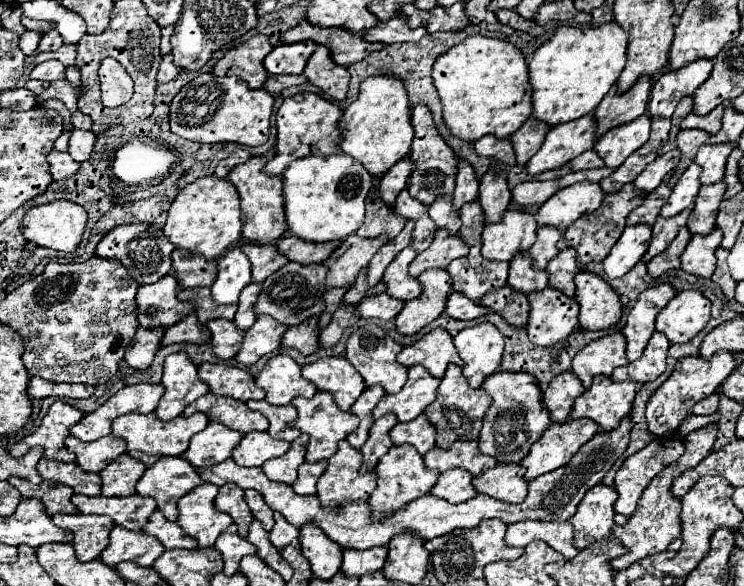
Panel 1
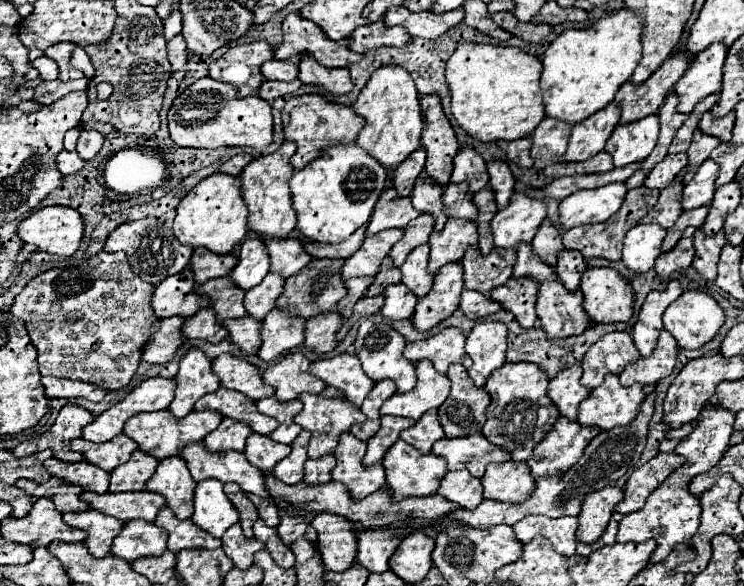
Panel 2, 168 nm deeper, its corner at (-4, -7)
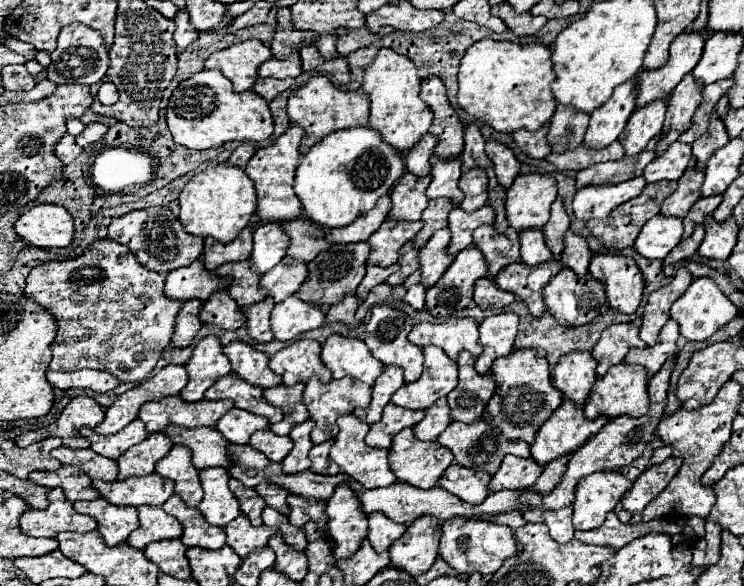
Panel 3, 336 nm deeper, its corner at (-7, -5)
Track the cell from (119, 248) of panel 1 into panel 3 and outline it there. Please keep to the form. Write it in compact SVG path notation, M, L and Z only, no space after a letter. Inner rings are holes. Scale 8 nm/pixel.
M148 207L140 211L130 211L128 215L118 217L108 225L108 237L126 245L138 257L138 261L146 265L146 269L156 273L170 273L174 269L194 263L202 255L204 241L202 237L188 235L182 229L178 217L172 215L168 207Z

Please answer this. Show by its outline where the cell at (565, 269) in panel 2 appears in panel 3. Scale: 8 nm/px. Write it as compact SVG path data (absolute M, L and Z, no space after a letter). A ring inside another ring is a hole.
M568 231L564 237L564 251L562 251L562 265L572 269L578 277L588 275L588 265L592 259L592 253L588 249L588 243L584 237Z

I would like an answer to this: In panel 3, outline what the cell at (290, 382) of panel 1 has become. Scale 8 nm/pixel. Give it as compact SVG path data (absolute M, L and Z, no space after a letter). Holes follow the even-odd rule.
M308 339L294 341L272 355L270 369L282 377L282 385L286 387L306 383L312 375L318 377L322 383L328 383L332 379L332 373L320 359L320 345Z

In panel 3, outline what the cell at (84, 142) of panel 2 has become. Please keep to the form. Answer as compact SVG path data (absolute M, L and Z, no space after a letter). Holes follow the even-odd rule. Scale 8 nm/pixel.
M90 123L90 125L86 125L86 129L76 137L76 143L78 143L80 147L88 147L88 145L92 145L92 143L100 141L100 139L104 137L104 133L106 133L106 131L108 131L108 127L106 127L106 125Z

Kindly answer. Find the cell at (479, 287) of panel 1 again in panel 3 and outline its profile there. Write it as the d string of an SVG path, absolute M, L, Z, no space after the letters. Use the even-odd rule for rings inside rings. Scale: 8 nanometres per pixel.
M482 225L474 231L474 247L478 247L488 263L486 279L494 279L506 265L520 261L520 241L514 229L496 233L492 225Z

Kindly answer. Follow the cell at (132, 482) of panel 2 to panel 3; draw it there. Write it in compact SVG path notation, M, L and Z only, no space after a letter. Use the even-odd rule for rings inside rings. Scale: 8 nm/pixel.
M152 433L142 443L130 447L120 459L118 459L118 479L128 477L144 477L154 473L156 465L168 451L172 449L170 439L164 433Z

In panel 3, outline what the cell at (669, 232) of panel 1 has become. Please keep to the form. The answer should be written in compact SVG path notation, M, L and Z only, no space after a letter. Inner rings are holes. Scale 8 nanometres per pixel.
M716 195L716 197L702 197L702 199L698 199L698 201L692 205L690 213L684 217L684 233L682 233L682 239L690 237L694 225L702 223L706 215L712 215L714 209L720 205L720 201L722 201L722 195Z

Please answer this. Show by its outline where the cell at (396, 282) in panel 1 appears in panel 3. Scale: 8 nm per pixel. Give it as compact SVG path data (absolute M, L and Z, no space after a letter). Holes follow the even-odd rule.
M440 229L436 231L430 241L420 249L418 261L420 261L420 273L422 273L422 285L432 287L442 273L446 271L446 267L452 263L454 257L450 257L446 253L446 247L450 243L450 231L448 229Z

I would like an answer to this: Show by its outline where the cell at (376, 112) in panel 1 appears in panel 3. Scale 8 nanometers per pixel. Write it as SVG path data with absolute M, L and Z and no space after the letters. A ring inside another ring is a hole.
M380 49L376 59L366 67L362 91L370 99L368 127L374 127L380 133L380 137L398 153L410 151L420 141L420 137L430 129L432 111L418 97L420 77L416 73L416 65L408 57L398 55L392 49Z

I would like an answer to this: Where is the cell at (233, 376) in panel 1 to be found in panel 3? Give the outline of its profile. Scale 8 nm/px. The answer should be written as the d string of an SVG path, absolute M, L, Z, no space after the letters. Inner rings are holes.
M232 341L230 345L224 347L224 355L232 363L232 371L242 377L244 381L260 387L260 389L270 389L274 385L280 385L280 377L270 371L268 367L268 357L262 351L256 351L254 347L242 343L242 341Z

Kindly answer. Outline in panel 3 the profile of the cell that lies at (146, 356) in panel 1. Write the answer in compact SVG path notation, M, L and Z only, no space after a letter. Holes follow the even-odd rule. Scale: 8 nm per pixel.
M190 299L182 305L178 317L176 317L176 327L174 327L174 335L170 339L172 347L188 347L194 339L194 335L198 333L198 329L202 327L200 323L200 301L198 299Z

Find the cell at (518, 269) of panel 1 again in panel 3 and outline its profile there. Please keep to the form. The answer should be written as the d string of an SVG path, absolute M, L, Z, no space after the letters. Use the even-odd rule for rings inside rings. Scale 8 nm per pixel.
M526 229L520 233L520 255L524 265L540 265L540 263L550 263L554 261L550 249L544 243L544 235L540 229Z

